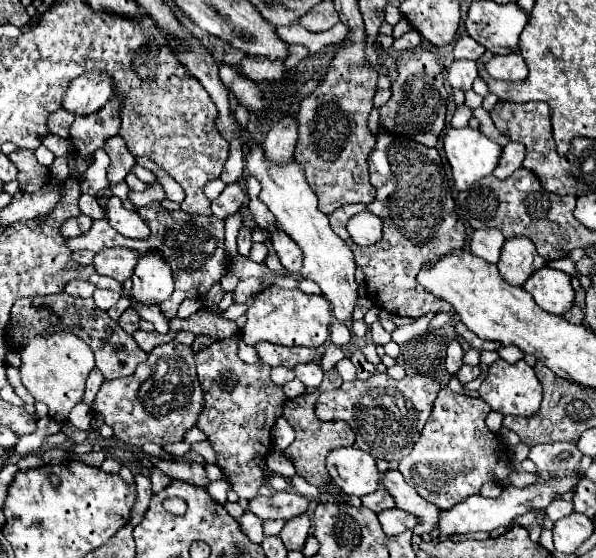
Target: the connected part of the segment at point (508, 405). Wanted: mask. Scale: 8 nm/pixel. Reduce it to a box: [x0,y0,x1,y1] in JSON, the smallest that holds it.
[479,359,543,417]

